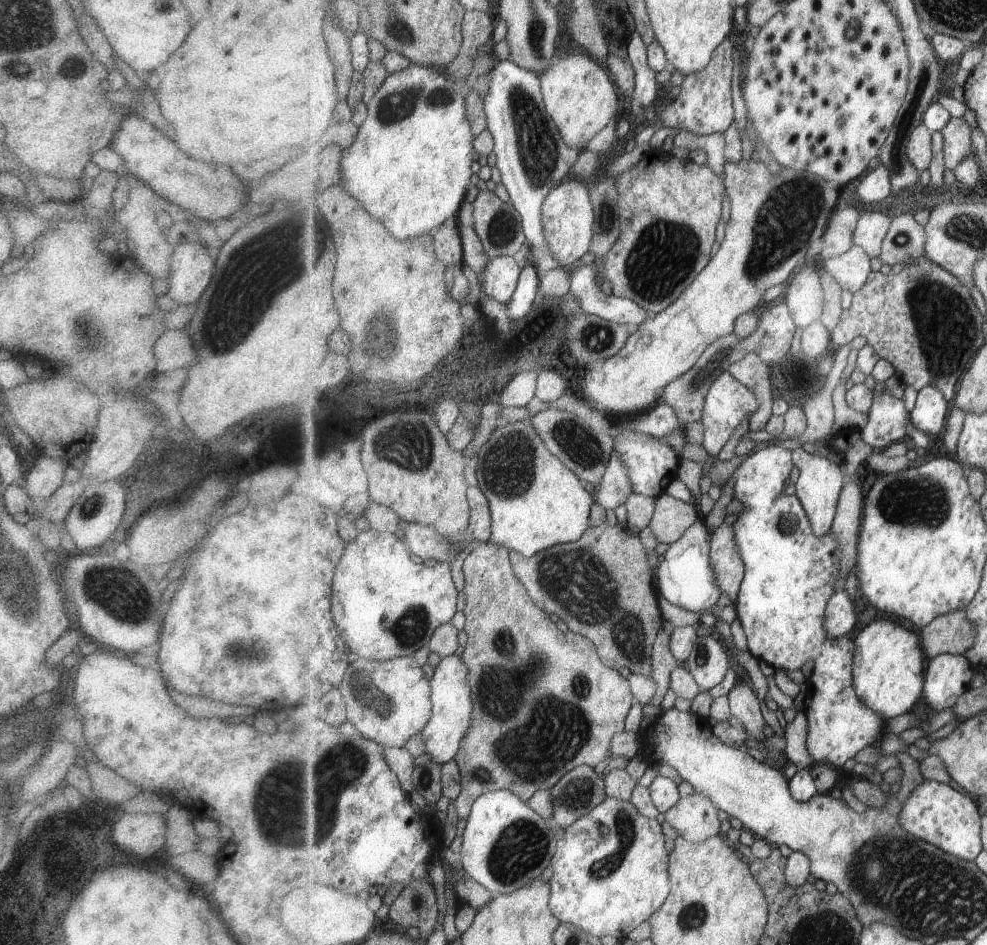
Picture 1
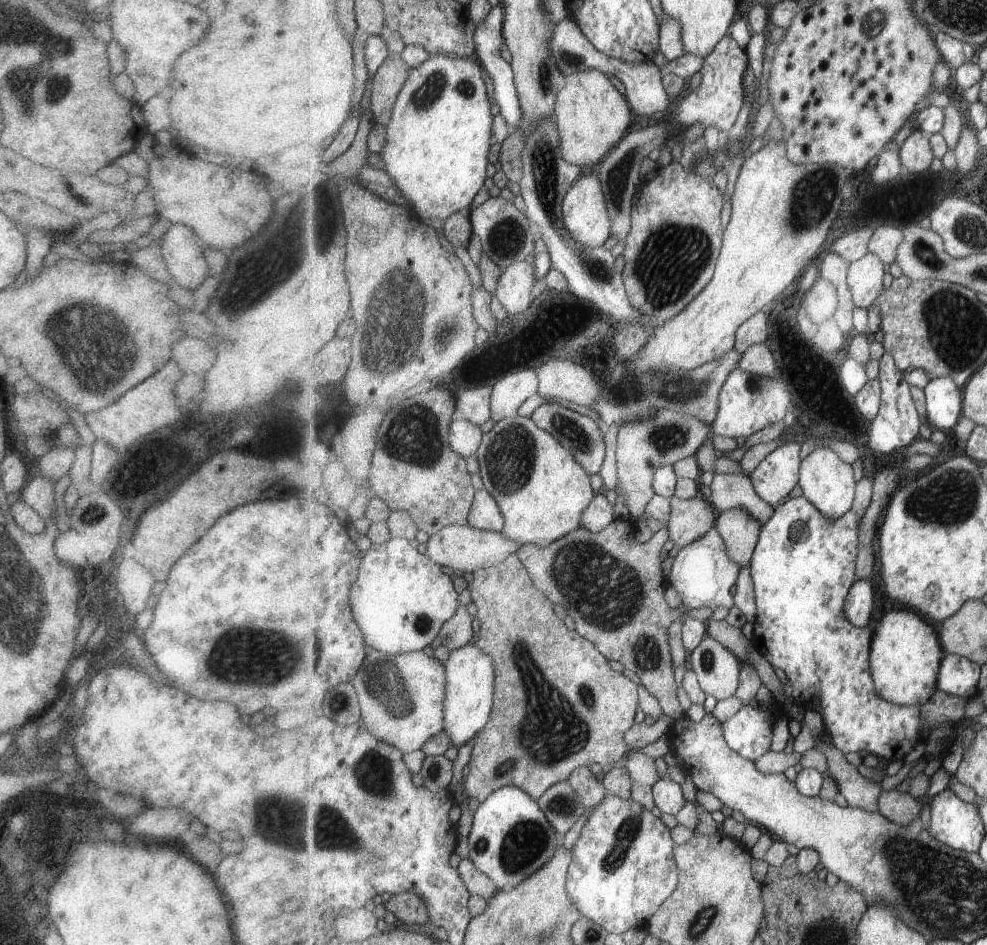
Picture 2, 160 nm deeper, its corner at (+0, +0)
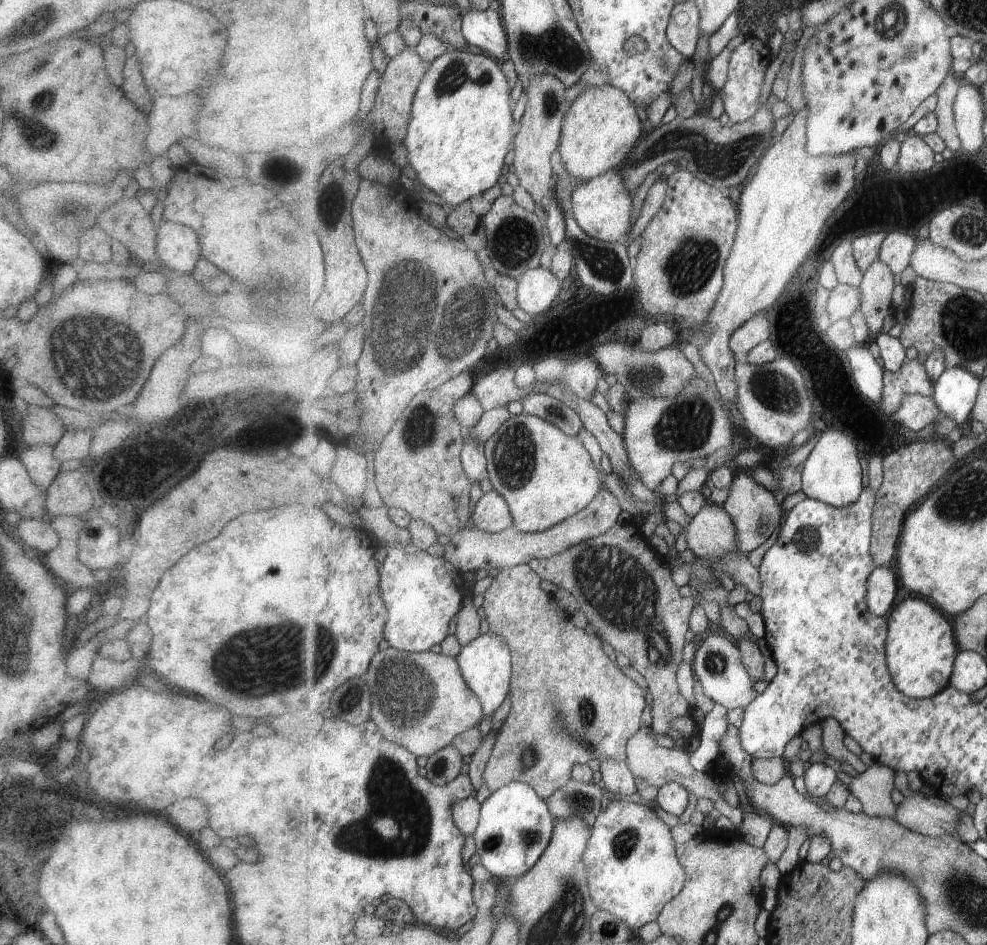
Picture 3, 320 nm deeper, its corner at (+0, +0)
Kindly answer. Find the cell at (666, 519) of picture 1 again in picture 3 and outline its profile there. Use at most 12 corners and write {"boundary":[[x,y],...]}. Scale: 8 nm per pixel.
{"boundary":[[707,501],[685,529],[685,552],[713,565],[738,550],[736,522]]}

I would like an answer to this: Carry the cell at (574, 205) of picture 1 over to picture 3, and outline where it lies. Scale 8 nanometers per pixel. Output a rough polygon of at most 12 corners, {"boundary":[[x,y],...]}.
{"boundary":[[611,170],[572,196],[581,228],[617,243],[631,232],[634,194]]}

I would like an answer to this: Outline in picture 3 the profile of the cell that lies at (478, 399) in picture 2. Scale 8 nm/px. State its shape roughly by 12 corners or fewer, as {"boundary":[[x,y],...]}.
{"boundary":[[498,367],[476,382],[486,411],[524,399],[515,368]]}

